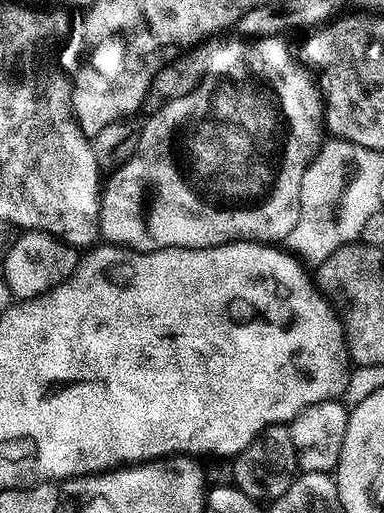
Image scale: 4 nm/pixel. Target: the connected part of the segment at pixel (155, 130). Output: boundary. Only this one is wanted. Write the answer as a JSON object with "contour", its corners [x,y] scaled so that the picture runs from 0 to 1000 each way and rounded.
{"contour":[[[716,70],[591,82],[586,96],[596,105],[586,101],[555,125],[557,142],[542,142],[492,185],[440,195],[417,212],[385,222],[388,238],[365,246],[367,269],[352,302],[302,324],[286,345],[281,339],[263,370],[260,460],[281,476],[359,493],[398,493],[409,485],[547,485],[599,478],[604,470],[750,472],[758,450],[768,450],[768,435],[779,435],[779,365],[789,365],[789,333],[799,333],[807,314],[841,281],[841,199],[807,136],[768,117],[766,105],[763,111],[753,105],[750,92],[732,78],[729,70]]]}

